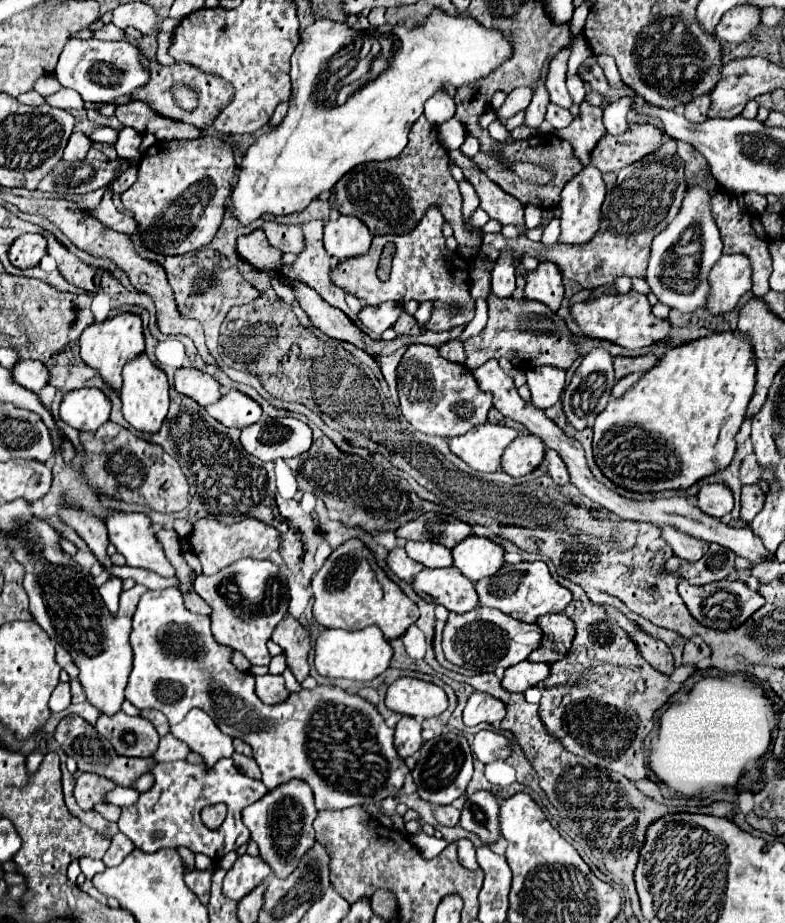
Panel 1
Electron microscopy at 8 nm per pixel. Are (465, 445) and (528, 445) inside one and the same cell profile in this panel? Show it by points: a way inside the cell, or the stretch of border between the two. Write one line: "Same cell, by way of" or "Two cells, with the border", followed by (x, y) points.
Two cells, with the border (501, 468), (502, 453), (520, 433)

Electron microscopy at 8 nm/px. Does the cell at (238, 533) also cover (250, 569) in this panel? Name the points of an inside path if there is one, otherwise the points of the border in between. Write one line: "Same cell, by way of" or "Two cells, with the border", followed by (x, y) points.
Two cells, with the border (203, 574), (216, 574), (225, 566), (230, 566), (243, 558), (271, 559), (276, 563), (280, 563)

